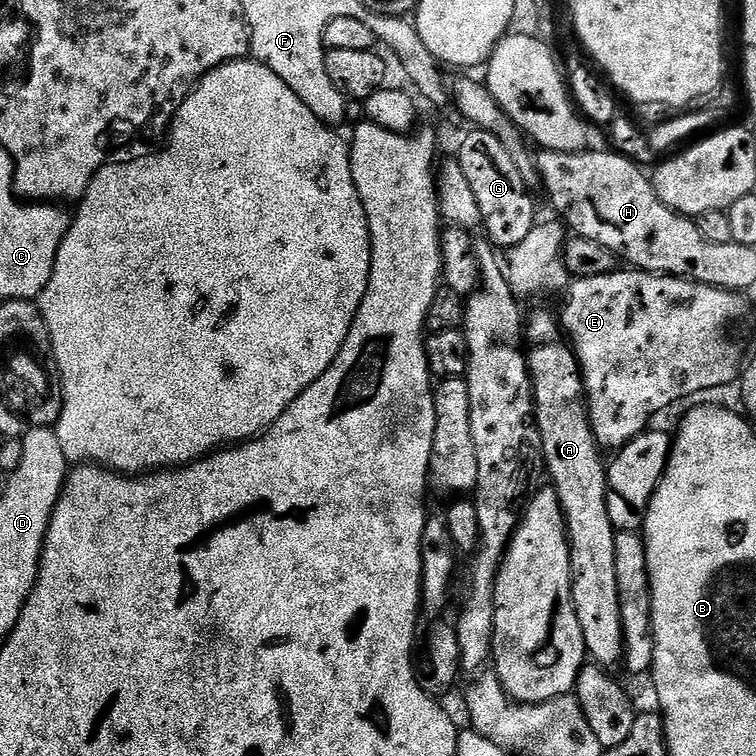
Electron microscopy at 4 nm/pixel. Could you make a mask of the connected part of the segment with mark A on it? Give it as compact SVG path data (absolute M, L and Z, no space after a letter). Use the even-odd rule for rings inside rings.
M567 343L564 344L540 344L537 346L533 352L529 351L527 353L528 358L528 371L532 375L532 394L534 397L534 428L535 431L538 433L538 448L540 444L540 448L544 451L544 464L548 467L548 472L552 475L552 480L550 480L551 487L555 488L556 493L558 494L558 498L560 499L560 505L562 506L562 510L564 511L564 521L568 523L568 545L570 546L570 558L572 559L572 597L574 598L574 610L578 614L578 626L582 626L582 634L584 635L584 650L585 653L595 663L599 664L601 668L605 670L612 670L615 669L615 664L618 665L624 659L624 627L622 626L622 606L620 605L620 591L618 590L618 570L616 569L616 527L610 522L610 513L606 510L606 486L608 485L608 469L606 467L606 460L603 460L600 455L602 455L602 449L599 444L596 443L596 435L592 432L592 421L588 418L588 410L586 407L586 393L584 390L584 378L580 371L580 362L576 358L575 352L572 351L571 347Z

